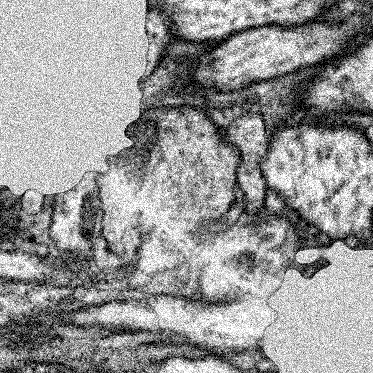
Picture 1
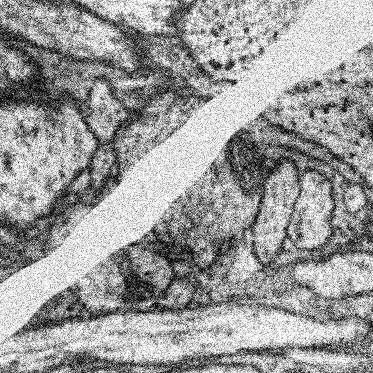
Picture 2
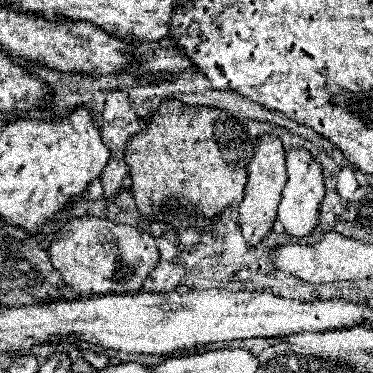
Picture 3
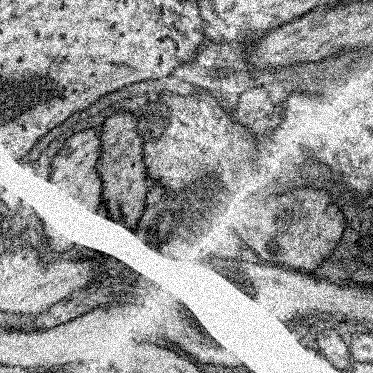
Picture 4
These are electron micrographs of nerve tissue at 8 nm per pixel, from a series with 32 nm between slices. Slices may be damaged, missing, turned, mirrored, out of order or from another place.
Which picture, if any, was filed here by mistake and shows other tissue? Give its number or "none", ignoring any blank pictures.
none

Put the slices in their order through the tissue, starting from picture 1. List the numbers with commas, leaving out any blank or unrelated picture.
1, 2, 3, 4

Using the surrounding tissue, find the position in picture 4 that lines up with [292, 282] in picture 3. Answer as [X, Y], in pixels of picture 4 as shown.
[58, 308]

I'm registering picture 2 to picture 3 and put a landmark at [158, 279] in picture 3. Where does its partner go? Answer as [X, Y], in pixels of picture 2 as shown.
[171, 295]

